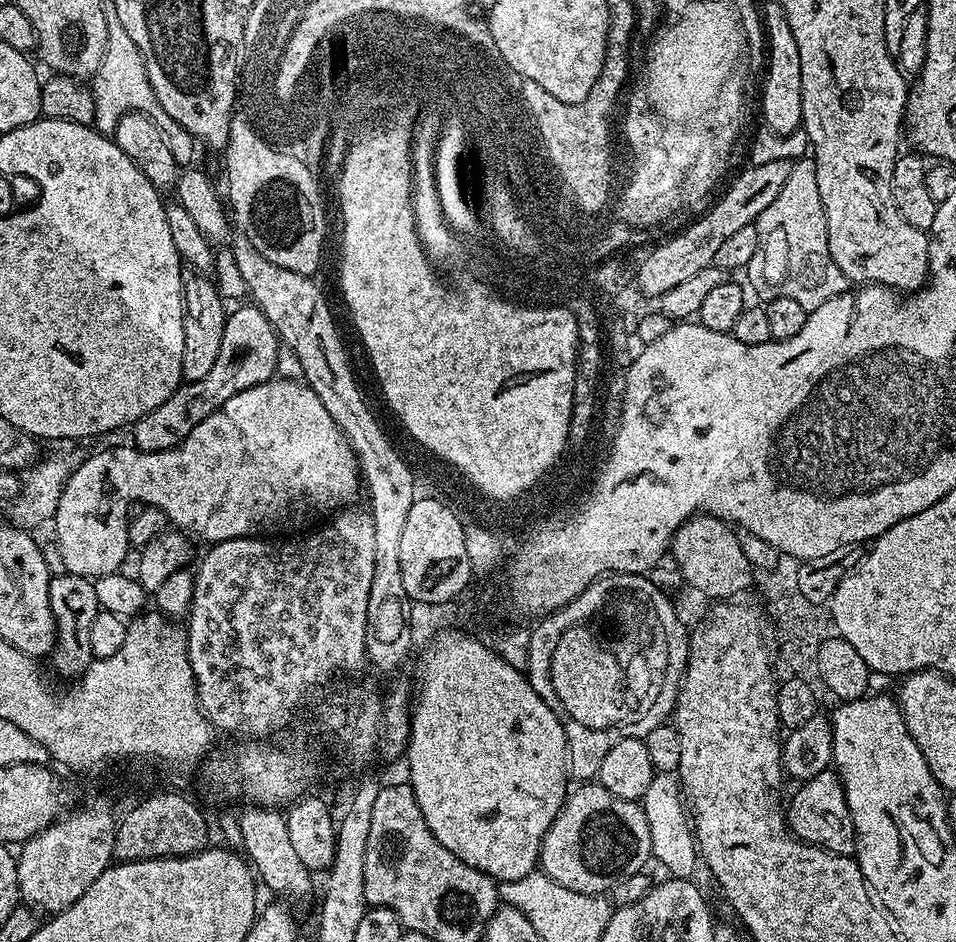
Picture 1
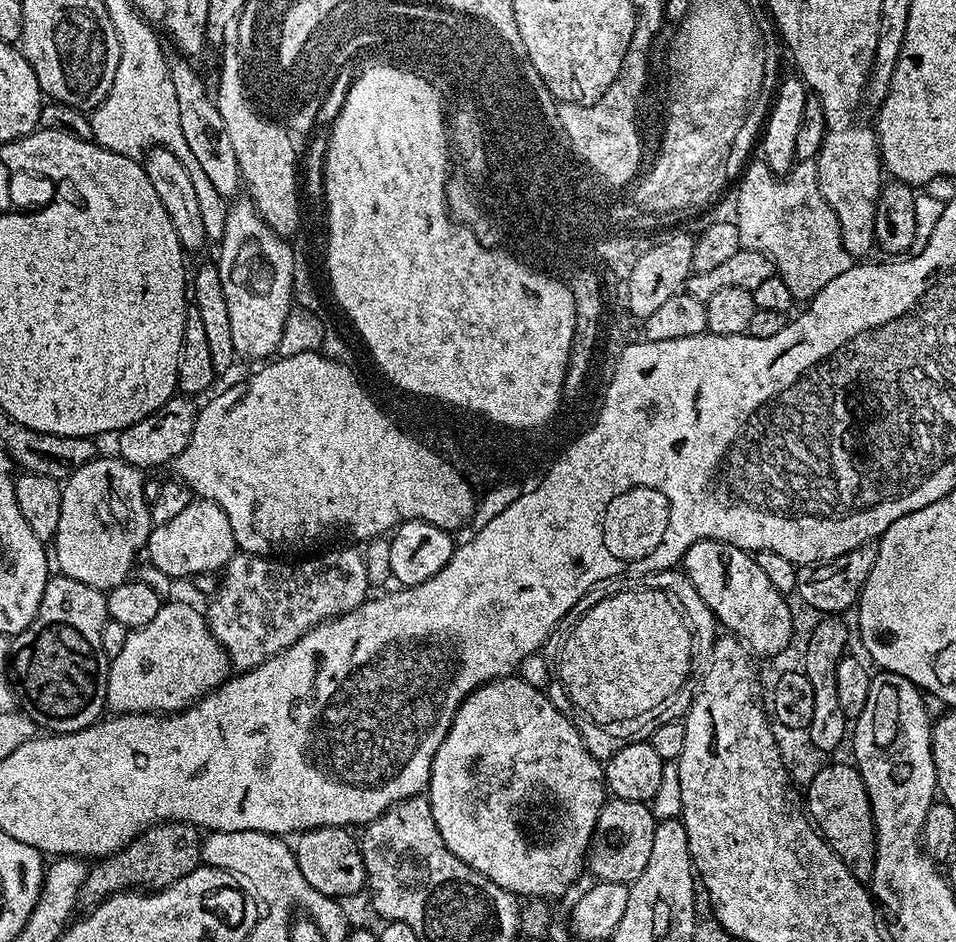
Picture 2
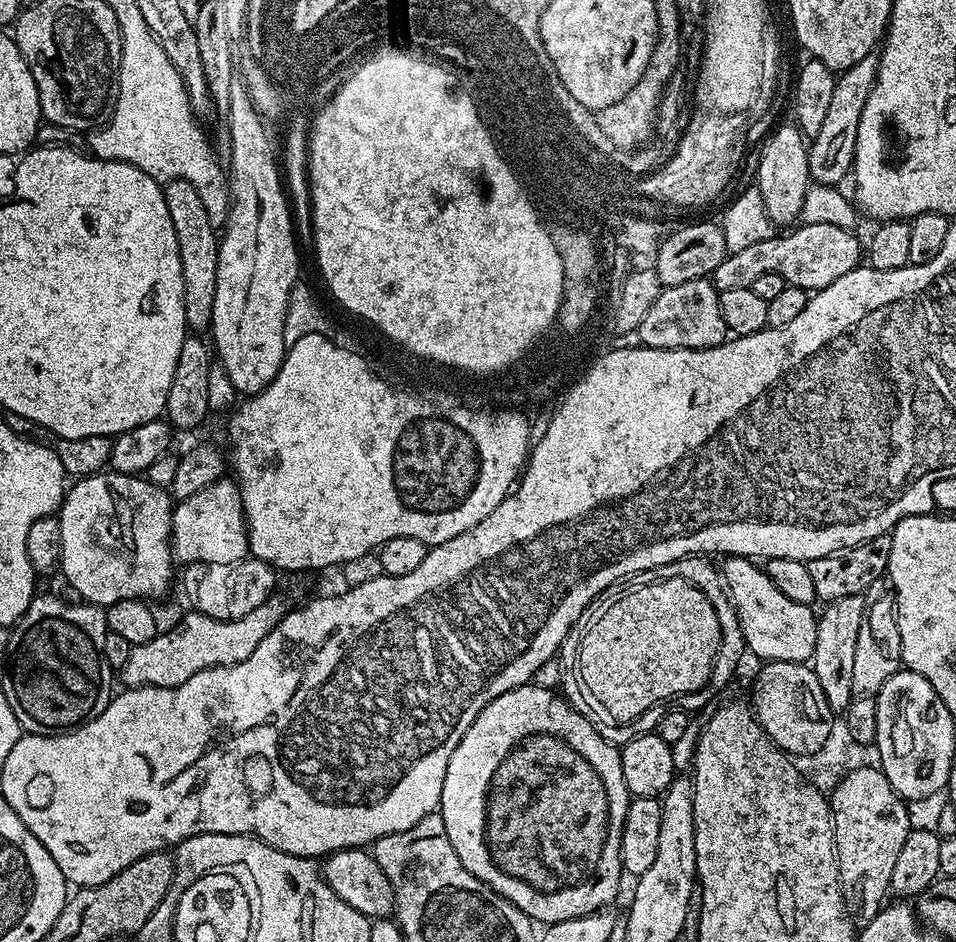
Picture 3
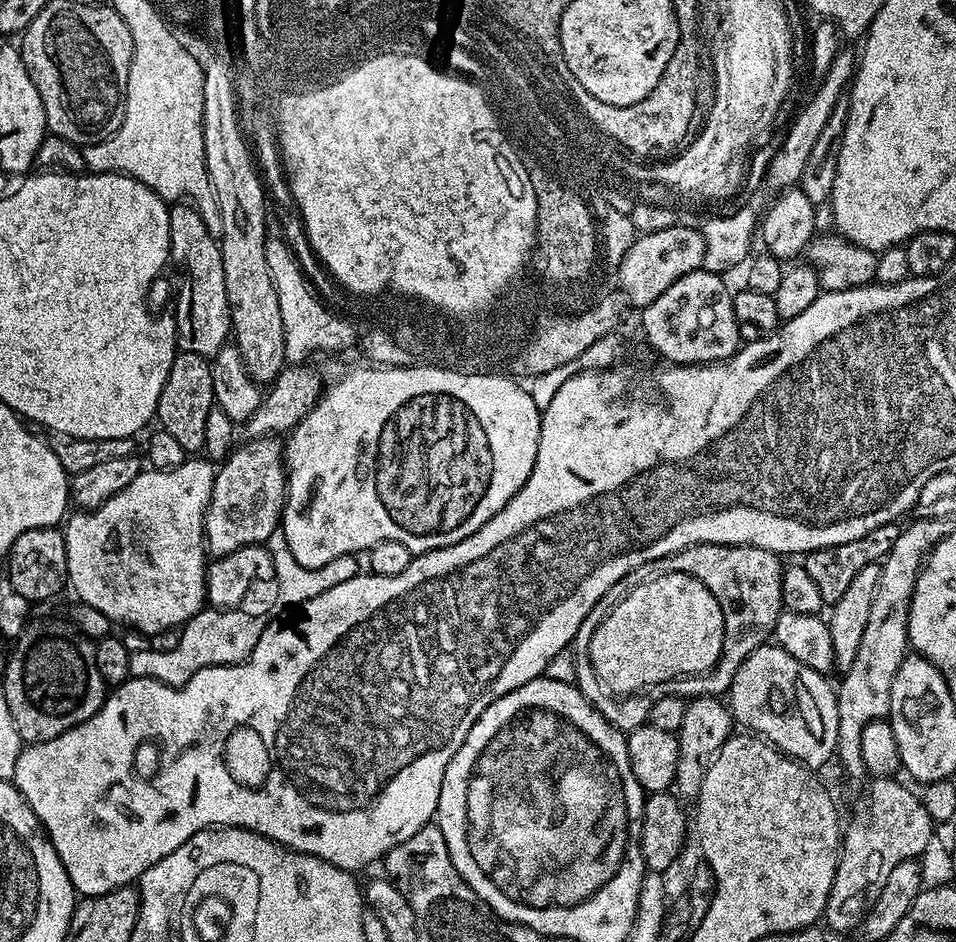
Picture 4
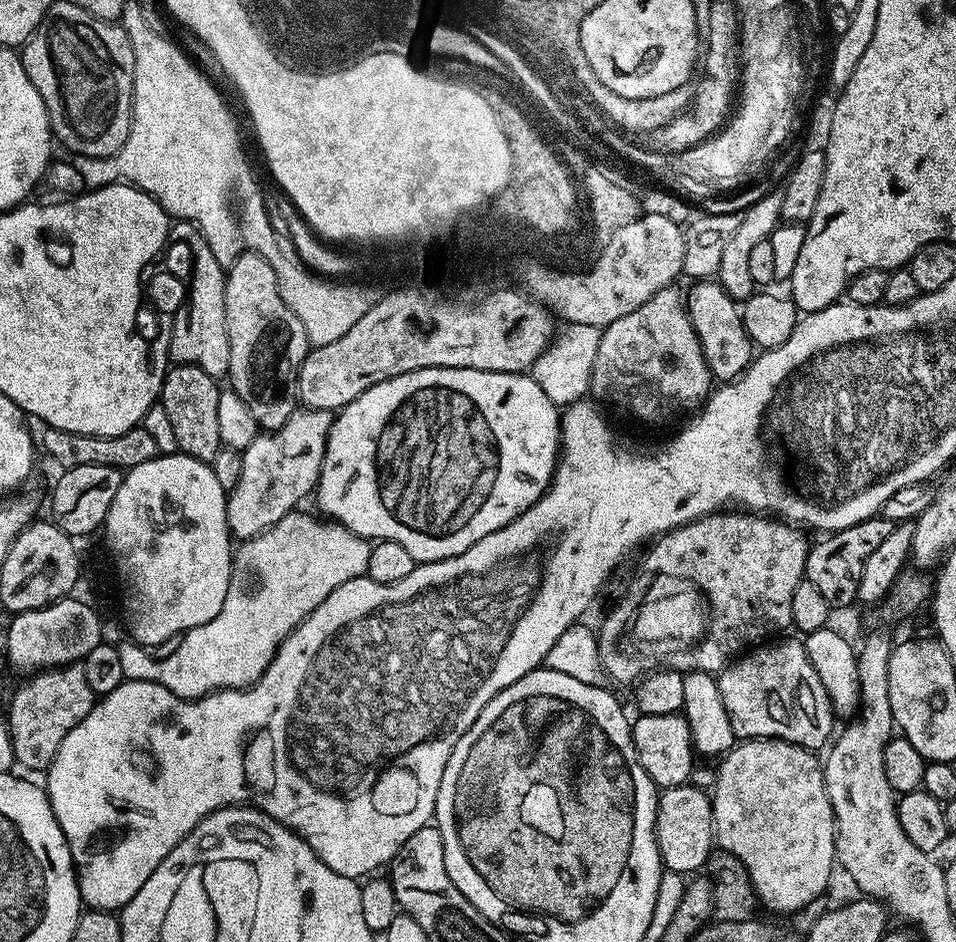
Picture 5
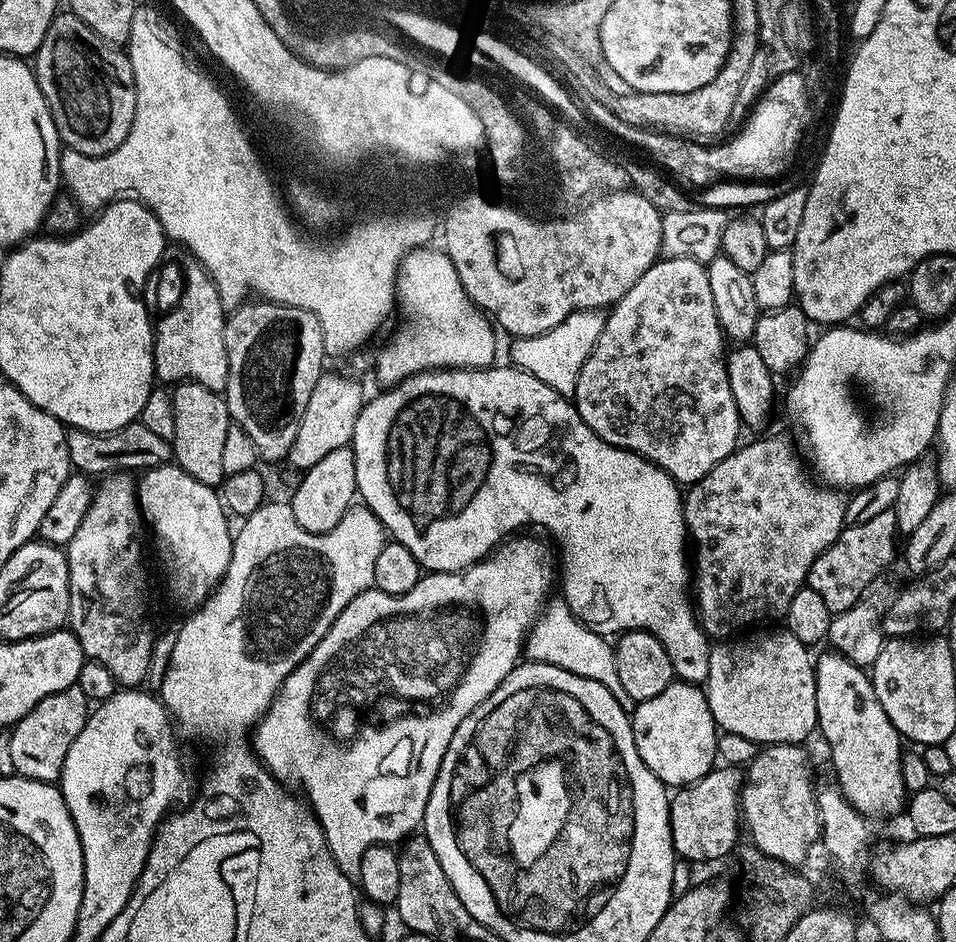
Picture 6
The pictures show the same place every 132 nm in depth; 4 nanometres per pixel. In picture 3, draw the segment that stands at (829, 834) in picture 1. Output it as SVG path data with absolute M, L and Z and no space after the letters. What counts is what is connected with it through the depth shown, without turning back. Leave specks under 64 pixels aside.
M863 766L845 774L835 789L830 792L832 809L832 841L836 843L836 869L840 871L840 889L844 899L844 909L857 925L863 926L880 913L885 903L884 895L889 895L894 874L894 862L898 862L898 854L902 854L902 846L914 821L908 817L909 805L890 786L886 774L879 767Z

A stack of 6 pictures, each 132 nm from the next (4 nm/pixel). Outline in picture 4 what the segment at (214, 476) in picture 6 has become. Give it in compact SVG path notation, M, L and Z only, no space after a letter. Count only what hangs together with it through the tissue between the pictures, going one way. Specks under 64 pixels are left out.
M177 351L166 378L166 386L162 386L162 394L158 398L155 419L159 427L164 428L166 434L171 434L182 445L185 454L199 453L206 442L206 414L210 414L215 403L209 357Z

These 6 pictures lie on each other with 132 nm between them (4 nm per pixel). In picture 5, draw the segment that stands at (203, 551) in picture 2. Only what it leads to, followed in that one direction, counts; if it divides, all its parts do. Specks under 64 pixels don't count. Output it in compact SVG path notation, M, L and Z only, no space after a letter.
M297 407L295 412L286 418L286 422L278 429L261 431L259 436L246 446L242 453L242 474L238 482L227 493L228 498L228 531L237 541L243 542L258 533L266 531L274 522L278 522L286 514L297 507L299 500L313 495L314 489L320 483L322 458L326 450L328 432L332 428L333 413L317 408Z

